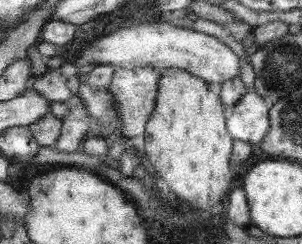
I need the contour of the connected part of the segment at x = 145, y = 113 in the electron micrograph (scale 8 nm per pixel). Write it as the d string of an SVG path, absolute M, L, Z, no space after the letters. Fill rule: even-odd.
M154 66L136 67L134 69L120 68L117 70L110 89L118 100L118 110L120 110L120 116L122 116L122 132L129 138L146 135L150 120L152 120L154 111L158 107L163 73L164 71L154 68Z

